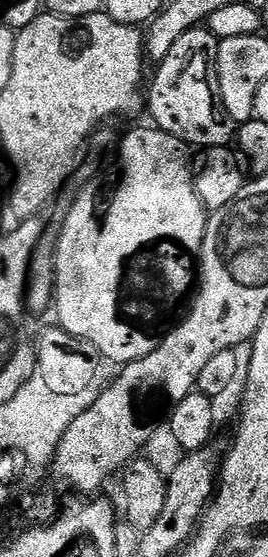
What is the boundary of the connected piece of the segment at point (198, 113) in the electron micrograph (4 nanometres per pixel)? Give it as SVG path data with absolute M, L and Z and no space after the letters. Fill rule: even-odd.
M208 26L192 27L175 41L171 53L156 64L153 84L147 87L147 111L149 107L149 115L154 119L150 120L157 130L179 137L193 149L225 149L235 139L234 124L219 93L218 42Z

